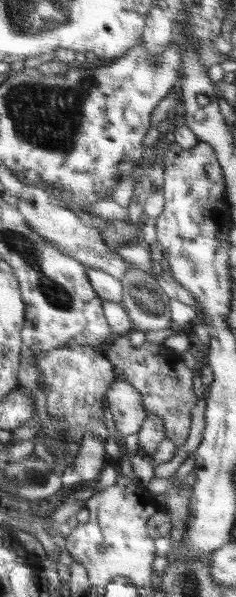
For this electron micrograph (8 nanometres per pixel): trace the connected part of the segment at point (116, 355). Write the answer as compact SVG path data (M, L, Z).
M129 334L115 335L113 342L105 344L101 351L113 363L115 378L127 379L141 393L147 415L157 414L163 419L166 438L175 442L176 449L183 446L190 434L191 410L197 404L198 396L193 391L194 371L185 366L181 354L153 342L134 347Z

